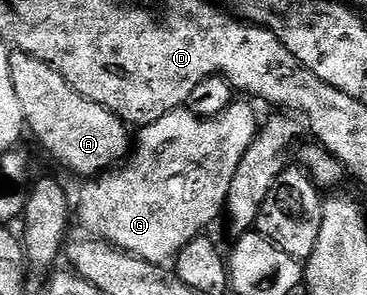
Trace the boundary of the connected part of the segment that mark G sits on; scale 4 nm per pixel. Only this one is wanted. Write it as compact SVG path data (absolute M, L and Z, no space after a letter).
M235 101L230 108L219 115L211 115L203 117L195 115L193 110L179 109L164 113L164 117L160 117L160 121L152 121L147 127L141 128L136 135L136 142L132 147L132 154L128 161L123 162L117 169L111 169L97 177L91 178L82 187L82 200L77 200L76 215L82 218L82 223L87 227L87 232L93 233L97 238L105 239L106 242L118 247L121 251L125 251L128 255L136 255L141 259L146 259L149 263L159 265L165 264L167 261L173 260L178 252L184 249L184 245L191 243L193 239L199 238L203 234L202 231L217 215L223 214L226 198L228 197L228 189L232 189L232 179L236 177L236 171L240 169L240 161L244 161L244 153L248 153L248 145L252 145L252 141L257 137L260 130L260 118L254 112L254 107L250 103L242 103Z

